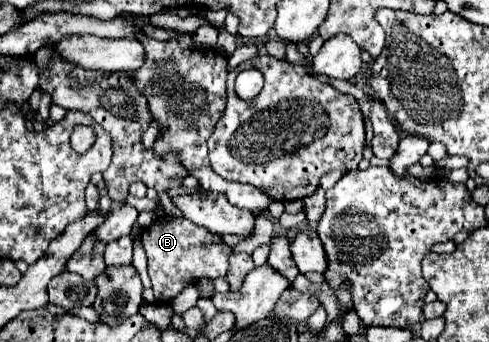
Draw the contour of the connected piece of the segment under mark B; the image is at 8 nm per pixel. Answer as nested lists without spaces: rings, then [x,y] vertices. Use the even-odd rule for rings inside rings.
[[[157,217],[151,227],[143,229],[141,241],[147,253],[147,269],[153,283],[153,293],[161,303],[173,301],[185,285],[195,283],[203,277],[225,277],[229,269],[229,255],[233,253],[233,249],[223,243],[219,235],[211,235],[207,229],[191,225],[191,221],[185,217]]]

